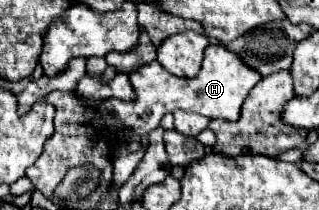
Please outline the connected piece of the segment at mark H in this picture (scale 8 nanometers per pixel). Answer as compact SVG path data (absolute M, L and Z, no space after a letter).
M211 44L205 50L203 68L193 78L177 78L171 72L167 72L157 60L151 64L141 66L139 70L129 74L129 80L137 92L135 104L123 104L113 100L117 106L107 106L109 112L121 120L127 128L133 128L137 134L149 134L157 124L161 122L163 114L173 110L185 110L203 114L207 118L223 118L223 120L237 120L241 106L249 94L249 90L261 80L257 72L249 72L233 52L229 52L223 44Z

